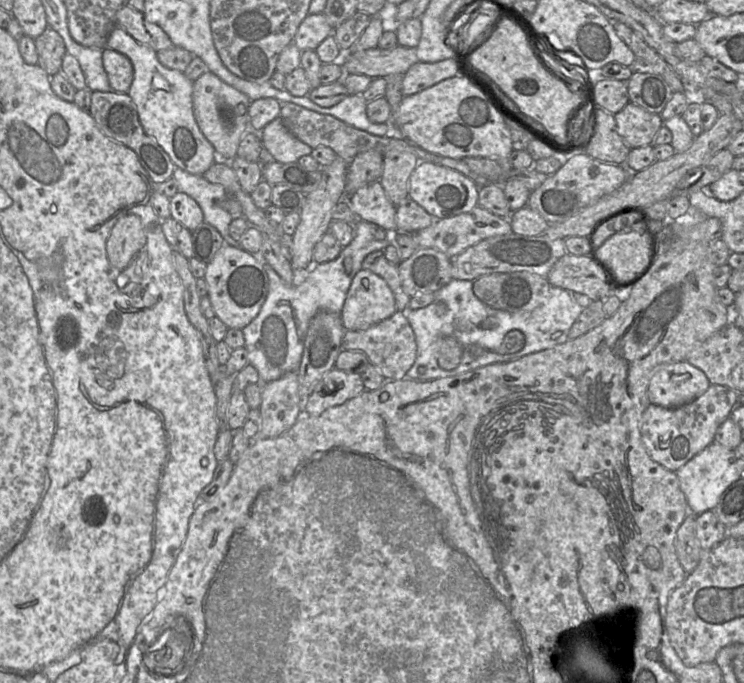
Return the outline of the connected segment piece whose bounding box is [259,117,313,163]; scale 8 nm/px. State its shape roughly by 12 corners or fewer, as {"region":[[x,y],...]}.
{"region":[[279,117],[259,135],[269,157],[297,162],[313,151]]}

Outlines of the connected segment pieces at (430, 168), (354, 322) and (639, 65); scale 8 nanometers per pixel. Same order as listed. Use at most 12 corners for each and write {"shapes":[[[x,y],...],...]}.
{"shapes":[[[421,161],[408,196],[435,219],[478,205],[479,186]],[[361,269],[341,312],[361,331],[397,311],[379,275]],[[613,22],[617,35],[635,55],[633,73],[664,78],[673,92],[684,92],[680,77],[624,23]]]}

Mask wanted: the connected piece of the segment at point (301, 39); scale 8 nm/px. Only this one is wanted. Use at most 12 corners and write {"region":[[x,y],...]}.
{"region":[[308,14],[294,36],[301,50],[316,50],[334,32],[325,15]]}

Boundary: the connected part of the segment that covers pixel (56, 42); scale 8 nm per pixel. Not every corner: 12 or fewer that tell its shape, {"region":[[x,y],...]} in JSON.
{"region":[[50,26],[38,36],[38,65],[61,72],[66,47]]}

